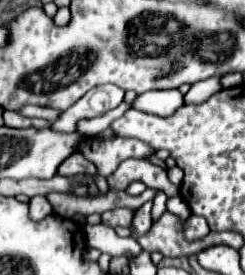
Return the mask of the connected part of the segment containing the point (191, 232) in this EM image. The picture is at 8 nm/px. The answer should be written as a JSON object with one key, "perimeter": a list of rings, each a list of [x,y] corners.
{"perimeter":[[[189,216],[185,222],[185,238],[187,240],[199,240],[209,232],[209,226],[203,216]]]}

